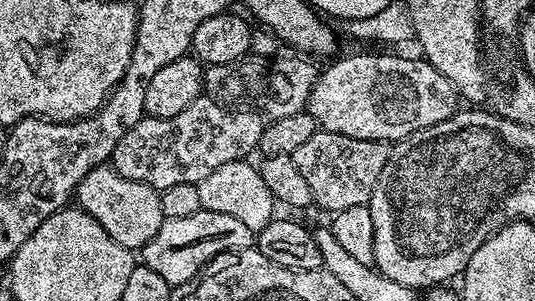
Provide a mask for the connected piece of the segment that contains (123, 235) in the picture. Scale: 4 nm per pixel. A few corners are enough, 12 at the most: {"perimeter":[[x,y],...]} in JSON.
{"perimeter":[[111,166],[75,200],[115,242],[144,248],[165,220],[158,189]]}

